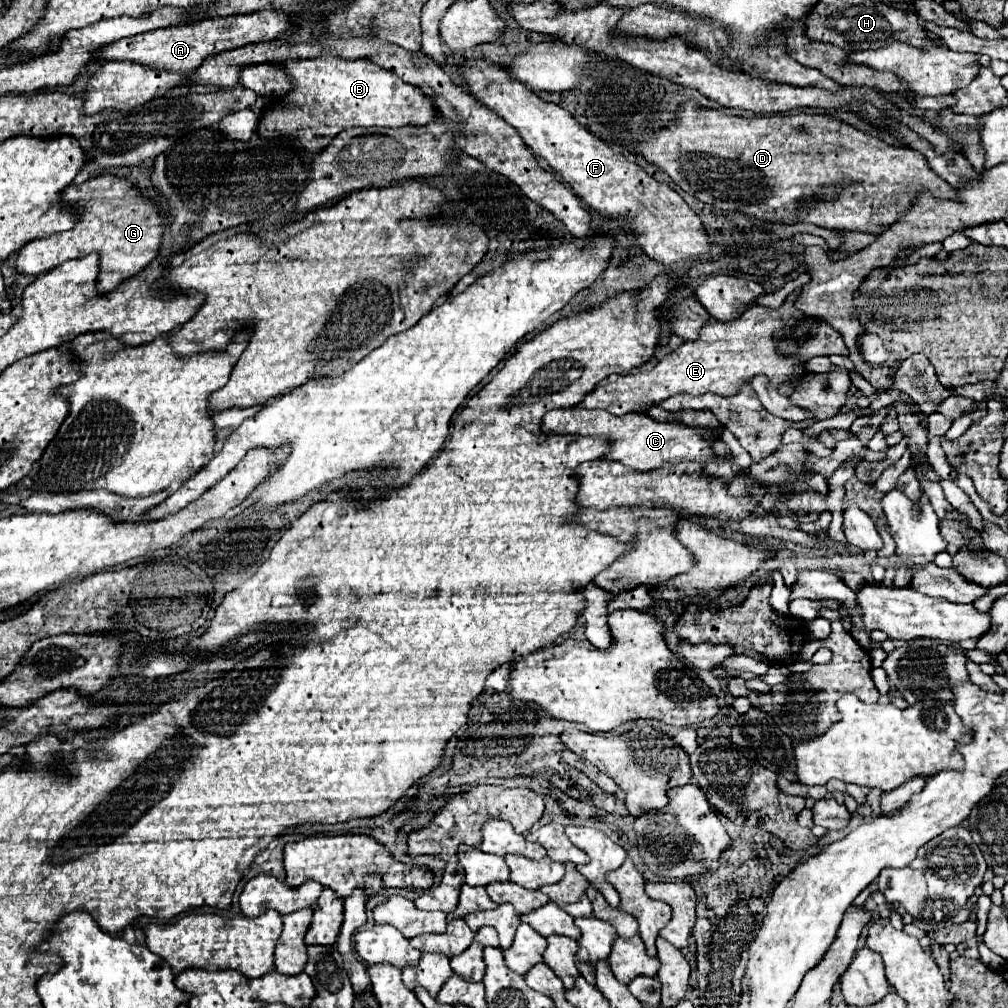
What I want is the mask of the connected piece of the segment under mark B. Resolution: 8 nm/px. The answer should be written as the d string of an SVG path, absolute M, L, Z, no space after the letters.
M321 55L319 59L289 59L285 61L287 77L295 89L283 97L285 107L263 115L257 131L263 139L291 137L307 153L325 149L331 139L351 127L405 127L427 125L435 117L435 105L425 93L407 85L391 71L363 61L341 61Z

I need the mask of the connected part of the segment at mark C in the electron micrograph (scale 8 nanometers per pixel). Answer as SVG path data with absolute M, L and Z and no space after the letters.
M553 409L545 415L543 431L545 433L553 431L559 435L587 435L587 437L609 435L611 451L605 455L605 459L619 461L637 471L649 471L649 469L661 467L665 463L715 461L717 455L713 451L713 441L721 437L721 429L655 421L645 413L629 413L629 415L617 417L605 409Z

